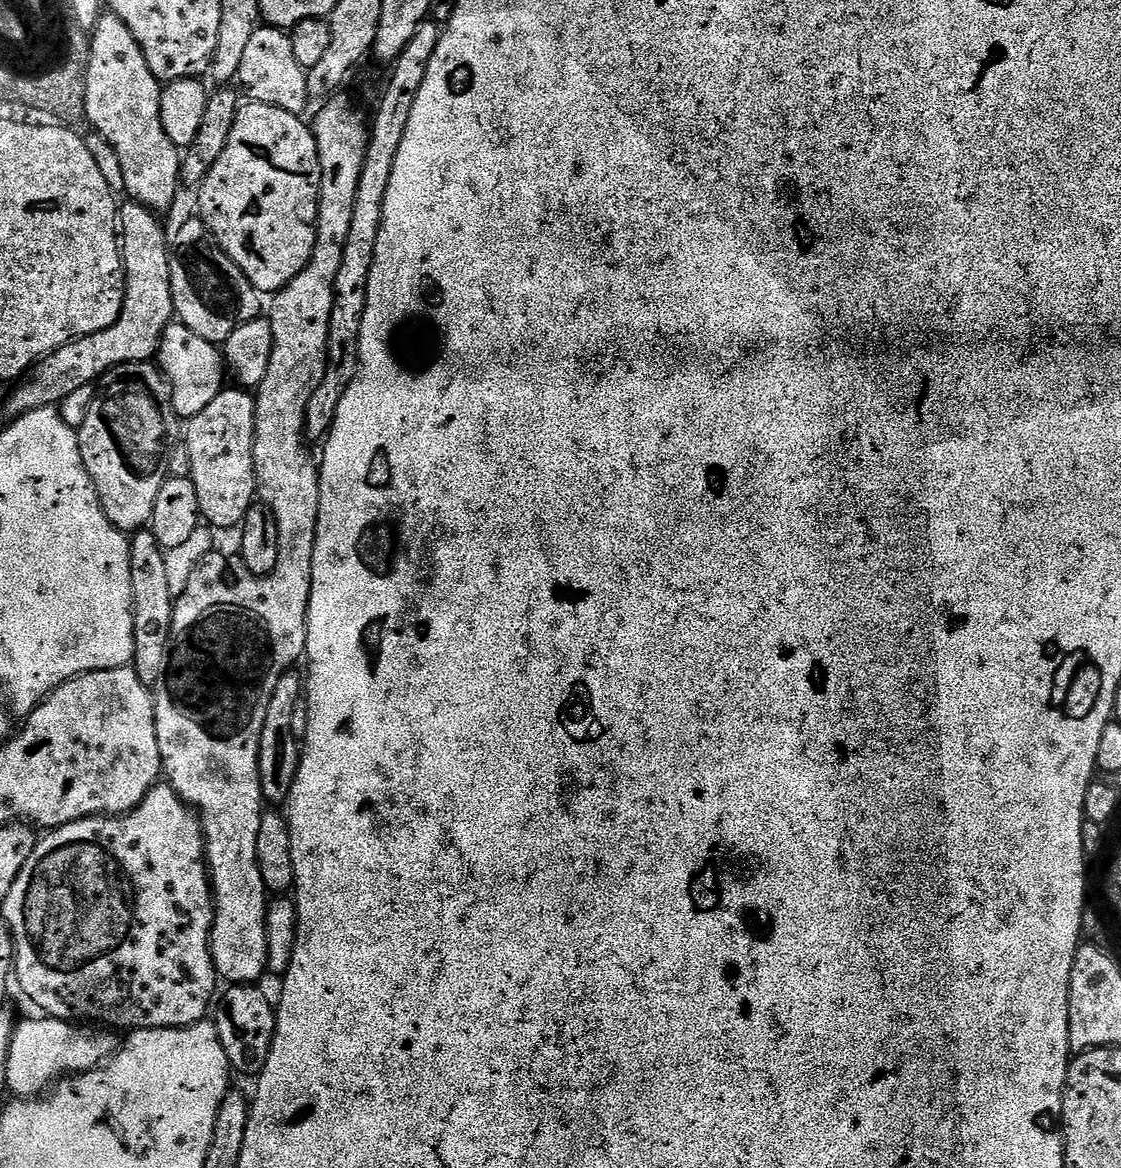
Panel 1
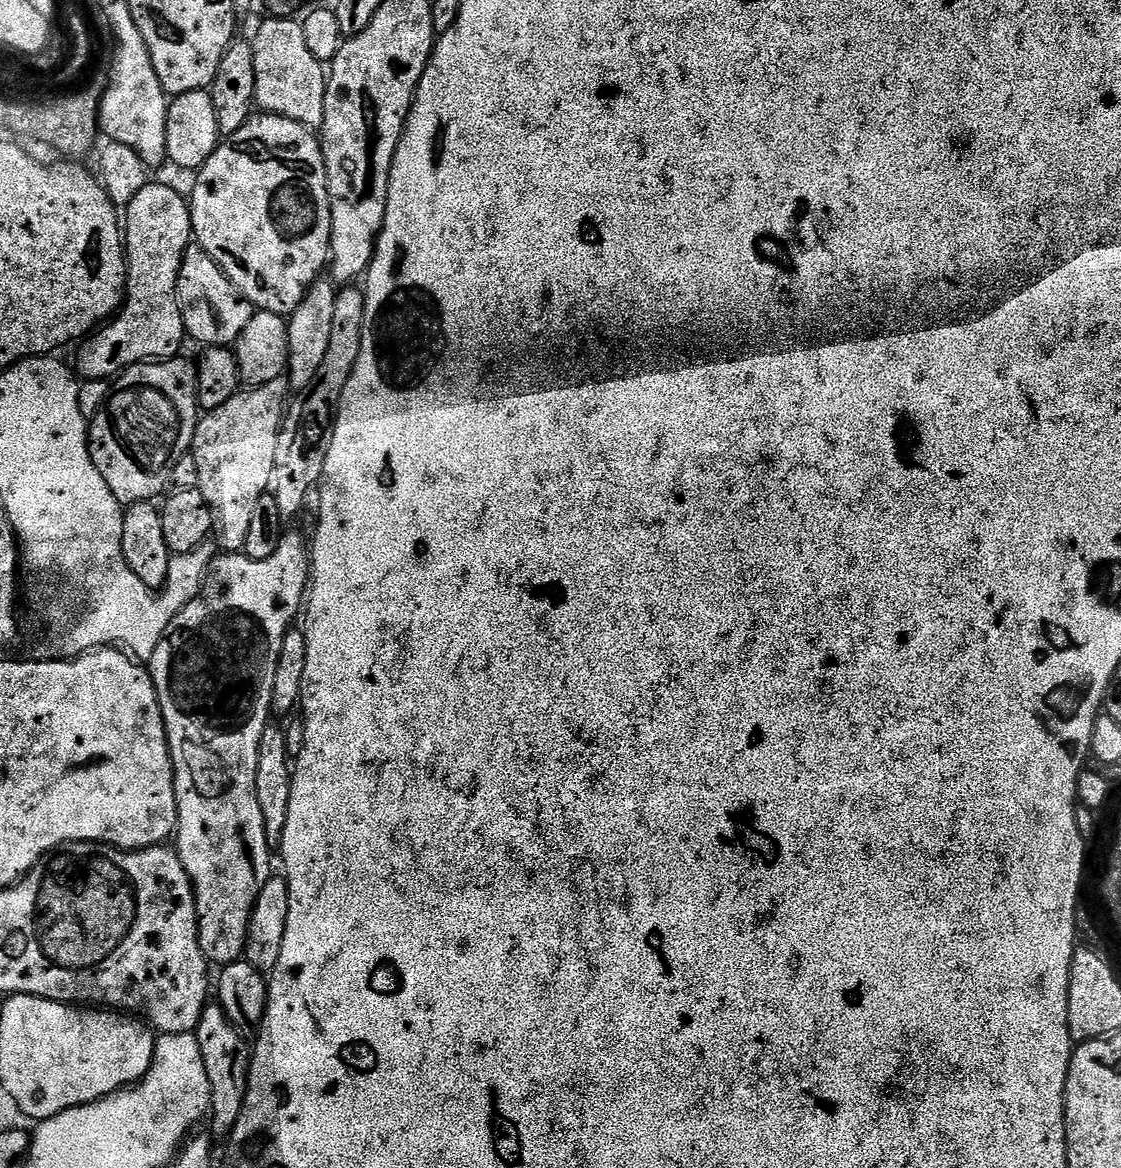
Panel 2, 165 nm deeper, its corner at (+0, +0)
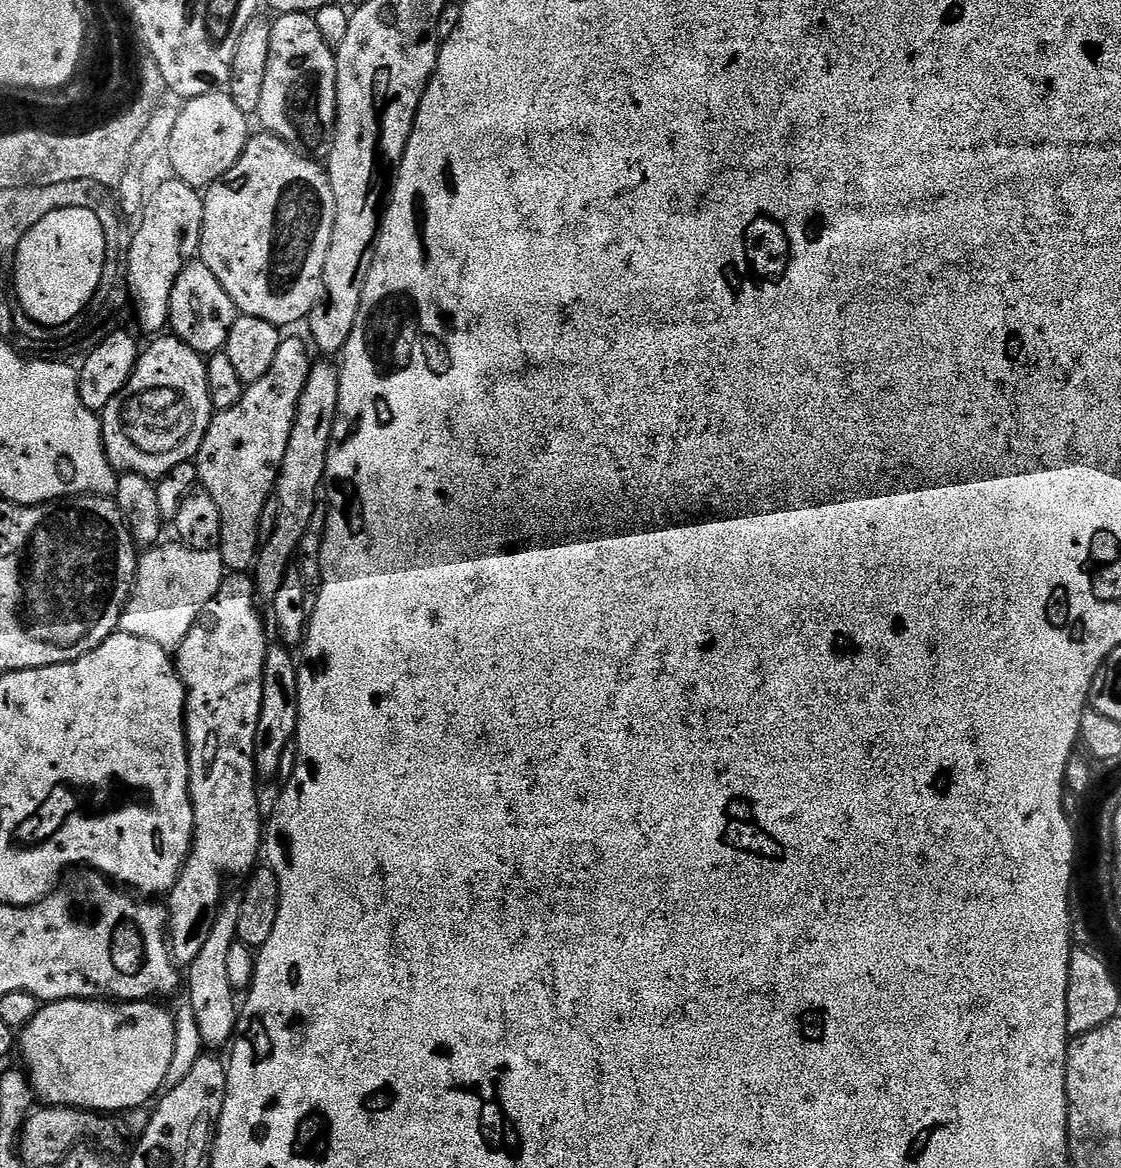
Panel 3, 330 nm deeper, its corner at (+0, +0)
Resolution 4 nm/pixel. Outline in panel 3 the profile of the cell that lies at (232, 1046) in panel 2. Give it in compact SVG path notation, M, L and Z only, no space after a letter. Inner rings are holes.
M217 919L212 925L210 938L198 953L198 958L194 958L194 962L186 968L186 992L188 988L186 1004L194 1010L198 1018L198 1026L202 1030L202 1042L212 1050L220 1050L216 1048L224 1047L227 1049L238 1032L238 1000L236 1004L238 992L230 984L229 966L226 963L230 946L236 941L235 919Z

